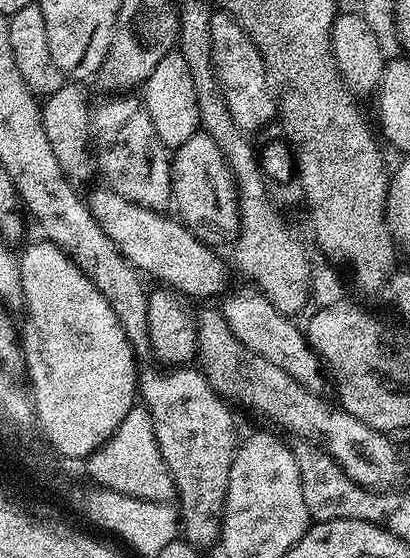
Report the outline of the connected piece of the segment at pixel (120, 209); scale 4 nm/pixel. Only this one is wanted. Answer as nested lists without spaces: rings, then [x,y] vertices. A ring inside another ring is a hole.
[[[107,187],[99,188],[86,197],[87,209],[100,228],[100,232],[108,238],[117,253],[136,270],[137,274],[143,275],[145,278],[147,278],[146,276],[153,277],[154,280],[160,281],[156,283],[183,295],[185,298],[187,298],[186,296],[217,296],[216,298],[221,296],[220,291],[228,285],[228,273],[224,270],[223,263],[212,254],[215,252],[205,242],[198,241],[196,236],[188,230],[187,225],[176,219],[171,221],[168,215],[159,215],[150,209],[141,208],[140,205],[131,205]]]

